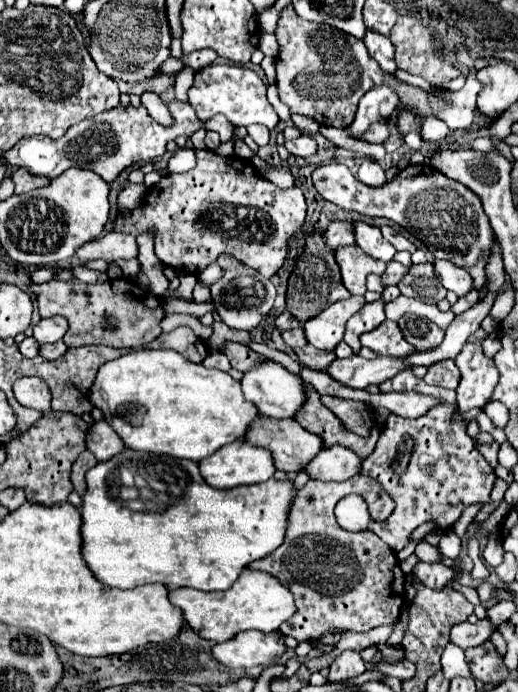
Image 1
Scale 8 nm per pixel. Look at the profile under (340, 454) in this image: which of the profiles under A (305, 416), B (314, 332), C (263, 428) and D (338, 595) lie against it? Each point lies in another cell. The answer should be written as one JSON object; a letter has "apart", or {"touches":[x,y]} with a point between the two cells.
{"A":{"touches":[347,447]},"B":"apart","C":{"touches":[314,457]},"D":{"touches":[334,481]}}

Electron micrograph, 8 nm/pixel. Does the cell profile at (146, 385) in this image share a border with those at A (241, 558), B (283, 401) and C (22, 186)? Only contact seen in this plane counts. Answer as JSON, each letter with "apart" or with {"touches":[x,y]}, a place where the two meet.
{"A":{"touches":[178,457]},"B":{"touches":[248,399]},"C":"apart"}

